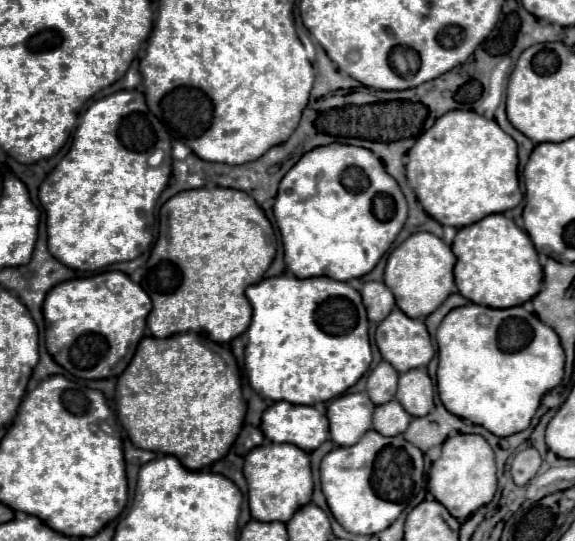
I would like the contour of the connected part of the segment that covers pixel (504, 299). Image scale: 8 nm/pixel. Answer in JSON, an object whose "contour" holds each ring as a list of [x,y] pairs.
{"contour":[[[502,213],[488,215],[478,223],[458,229],[452,251],[458,259],[454,267],[456,287],[472,303],[508,309],[526,303],[540,291],[542,267],[538,263],[538,253],[526,231]]]}

